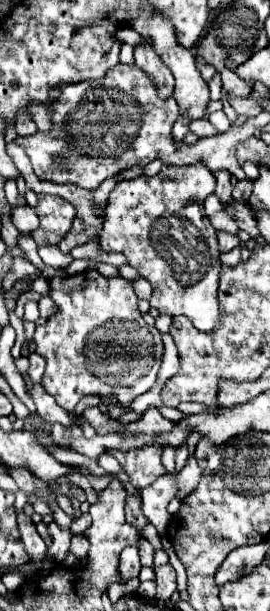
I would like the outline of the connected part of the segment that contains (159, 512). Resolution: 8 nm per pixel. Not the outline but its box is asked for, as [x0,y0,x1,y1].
[142,474,176,536]

